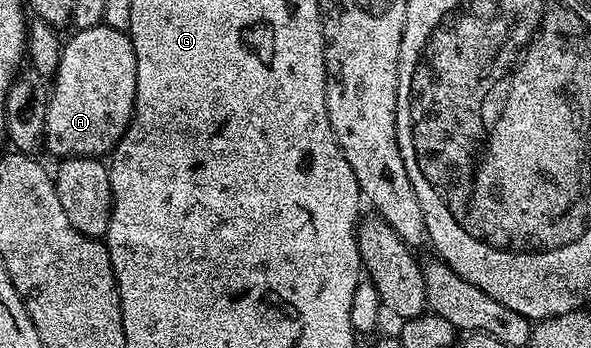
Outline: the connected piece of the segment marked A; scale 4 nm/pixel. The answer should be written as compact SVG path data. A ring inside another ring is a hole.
M102 23L93 28L82 28L71 33L73 36L63 41L60 61L50 84L48 109L46 110L46 130L44 148L52 151L56 158L70 156L103 157L111 153L129 124L136 108L136 79L138 66L134 58L134 46L127 32L119 32Z

